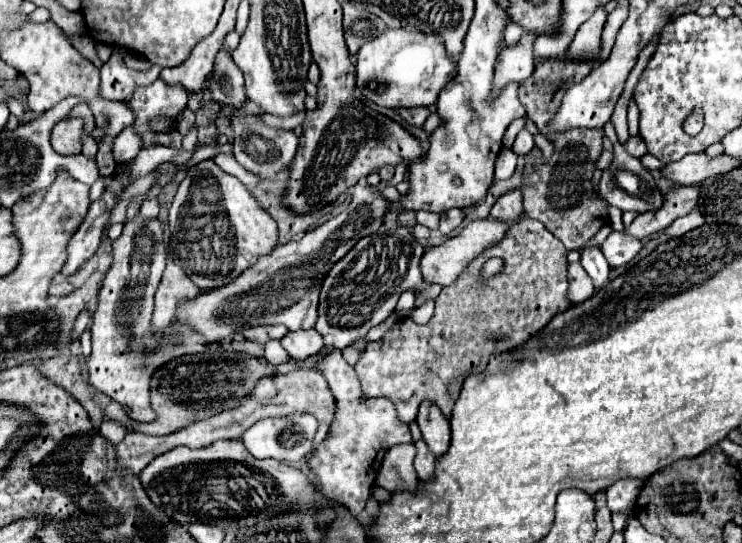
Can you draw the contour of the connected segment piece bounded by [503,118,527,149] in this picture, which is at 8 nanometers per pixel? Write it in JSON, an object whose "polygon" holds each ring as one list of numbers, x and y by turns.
{"polygon":[[521,118,521,120,514,120,507,128,503,137,503,148,510,149,513,142,527,122,527,118]]}

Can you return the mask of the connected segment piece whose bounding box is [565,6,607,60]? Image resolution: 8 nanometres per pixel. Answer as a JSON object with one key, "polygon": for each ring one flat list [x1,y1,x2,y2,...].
{"polygon":[[597,6,597,10,591,14,587,22,583,22,567,50,567,58,573,60,593,60,599,54,599,44,601,44,601,30,607,20,605,6]]}

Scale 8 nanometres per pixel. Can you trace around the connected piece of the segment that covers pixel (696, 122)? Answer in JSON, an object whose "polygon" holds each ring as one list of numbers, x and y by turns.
{"polygon":[[695,110,695,114,691,114,685,124,683,124,683,130,689,134,689,136,695,136,699,130,703,128,703,114,699,110]]}

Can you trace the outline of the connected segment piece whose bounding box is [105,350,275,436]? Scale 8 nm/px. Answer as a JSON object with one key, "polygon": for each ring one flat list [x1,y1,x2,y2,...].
{"polygon":[[205,350,201,354,191,354,191,356,179,356,173,358,171,362,163,364,157,368,151,376,151,406,157,418,153,422,133,422,121,404,111,402,105,410,105,414,121,422,127,430,137,430,145,434,171,434,195,420,209,418,213,414,219,414,223,410,233,410,239,406,241,398,251,392,255,382,261,376,271,376,275,374,273,368,269,368,265,362,261,362,255,356,249,354,231,354,225,350]]}

